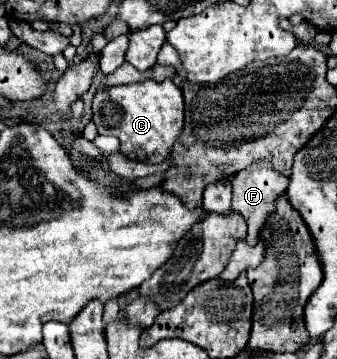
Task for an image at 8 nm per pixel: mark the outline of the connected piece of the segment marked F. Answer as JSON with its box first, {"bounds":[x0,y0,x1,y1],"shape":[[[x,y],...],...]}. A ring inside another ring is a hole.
{"bounds":[231,164,289,246],"shape":[[[251,164],[249,168],[237,172],[233,176],[233,202],[231,202],[231,210],[241,214],[247,222],[247,238],[245,242],[249,246],[257,244],[259,240],[259,234],[261,234],[261,228],[267,220],[269,214],[273,214],[273,208],[275,208],[275,200],[277,196],[283,196],[287,192],[287,186],[289,186],[289,180],[285,176],[281,176],[279,172],[275,172],[271,168],[271,164]]]}

